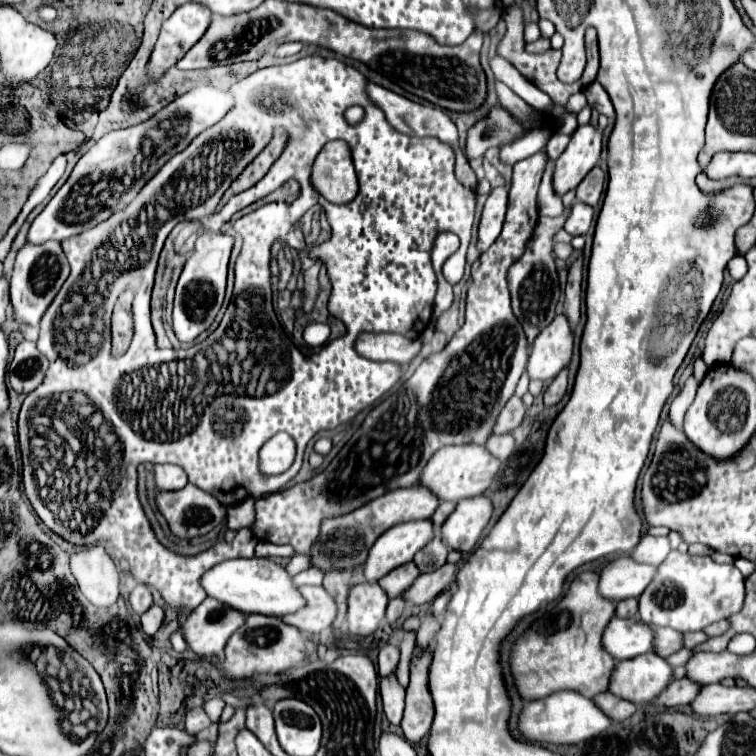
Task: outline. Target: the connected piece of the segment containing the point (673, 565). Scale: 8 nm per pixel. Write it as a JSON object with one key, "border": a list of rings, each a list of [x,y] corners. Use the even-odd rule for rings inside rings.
{"border":[[[672,551],[658,567],[656,579],[640,595],[640,619],[676,631],[702,631],[708,625],[736,615],[744,605],[744,575],[734,565],[714,563],[710,557],[694,557]]]}

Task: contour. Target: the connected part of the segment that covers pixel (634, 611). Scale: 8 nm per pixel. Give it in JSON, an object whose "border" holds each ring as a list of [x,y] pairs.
{"border":[[[622,599],[616,607],[616,617],[636,617],[638,615],[638,599]]]}

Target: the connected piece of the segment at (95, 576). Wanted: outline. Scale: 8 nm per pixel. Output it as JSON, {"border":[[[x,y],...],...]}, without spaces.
{"border":[[[82,547],[70,555],[70,569],[80,591],[96,607],[112,607],[118,601],[118,571],[104,547]]]}

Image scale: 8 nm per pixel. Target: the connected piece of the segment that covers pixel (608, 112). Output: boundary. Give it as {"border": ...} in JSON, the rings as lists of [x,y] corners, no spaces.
{"border":[[[596,81],[596,83],[590,83],[586,89],[584,89],[584,95],[588,97],[588,105],[592,109],[596,109],[598,113],[606,115],[610,121],[616,119],[616,113],[614,113],[614,105],[610,101],[610,95],[604,91],[604,87]]]}

